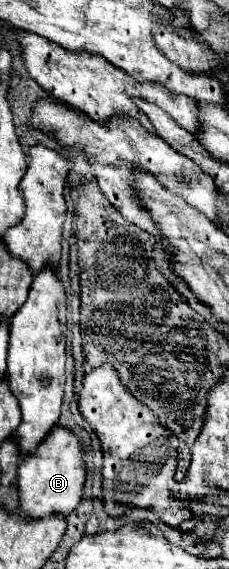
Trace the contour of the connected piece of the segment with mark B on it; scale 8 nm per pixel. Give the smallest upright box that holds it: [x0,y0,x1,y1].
[18,425,86,517]

